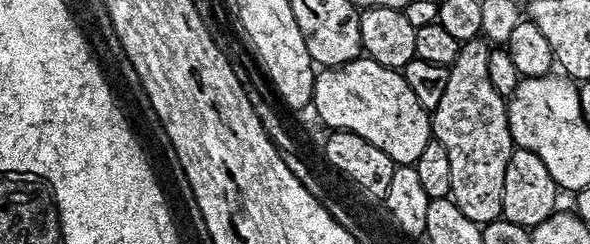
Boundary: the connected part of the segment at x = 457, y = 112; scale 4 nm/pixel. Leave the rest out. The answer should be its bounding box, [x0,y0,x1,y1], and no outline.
[432,39,516,226]

